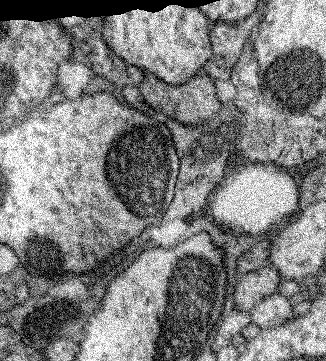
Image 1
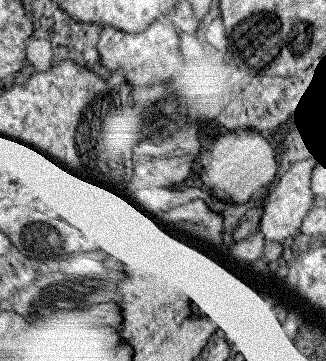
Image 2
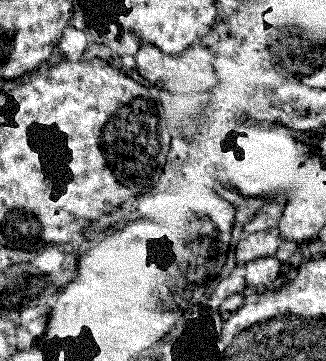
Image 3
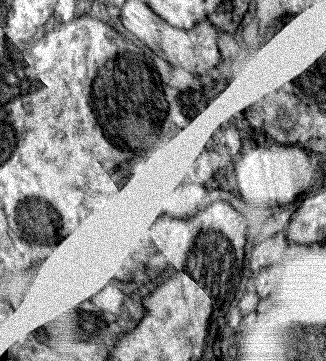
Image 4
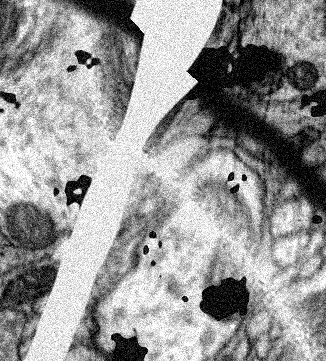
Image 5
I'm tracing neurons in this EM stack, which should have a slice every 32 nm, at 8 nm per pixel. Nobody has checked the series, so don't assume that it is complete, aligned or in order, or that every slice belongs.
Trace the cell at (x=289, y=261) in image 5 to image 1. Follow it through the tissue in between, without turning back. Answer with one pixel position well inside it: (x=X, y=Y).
(x=275, y=311)

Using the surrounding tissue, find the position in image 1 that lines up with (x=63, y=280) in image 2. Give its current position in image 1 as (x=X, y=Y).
(x=53, y=303)

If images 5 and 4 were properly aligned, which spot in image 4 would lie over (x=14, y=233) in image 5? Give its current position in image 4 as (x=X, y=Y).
(x=18, y=224)

